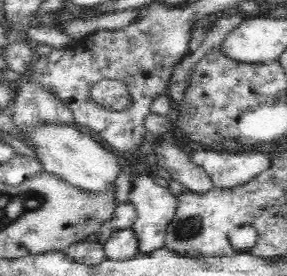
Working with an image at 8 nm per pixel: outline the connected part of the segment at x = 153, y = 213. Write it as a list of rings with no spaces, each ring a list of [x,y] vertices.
[[[142,171],[133,177],[128,192],[128,201],[136,209],[136,218],[132,225],[132,230],[138,237],[138,252],[151,253],[161,247],[165,247],[165,235],[168,223],[171,223],[177,207],[177,198],[167,189],[159,187],[154,181],[152,172]]]

